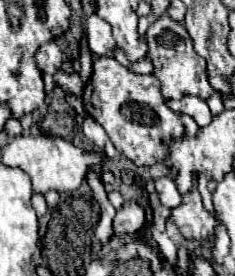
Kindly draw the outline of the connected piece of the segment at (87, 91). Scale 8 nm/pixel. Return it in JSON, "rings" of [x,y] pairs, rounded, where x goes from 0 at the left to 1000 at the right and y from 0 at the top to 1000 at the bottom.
{"rings":[[[477,203],[400,217],[383,297],[357,312],[349,370],[366,406],[443,457],[460,500],[545,580],[587,601],[647,601],[706,572],[706,522],[783,493],[783,457],[749,406],[732,406],[681,341],[681,297],[638,268],[570,268],[502,232]]]}

